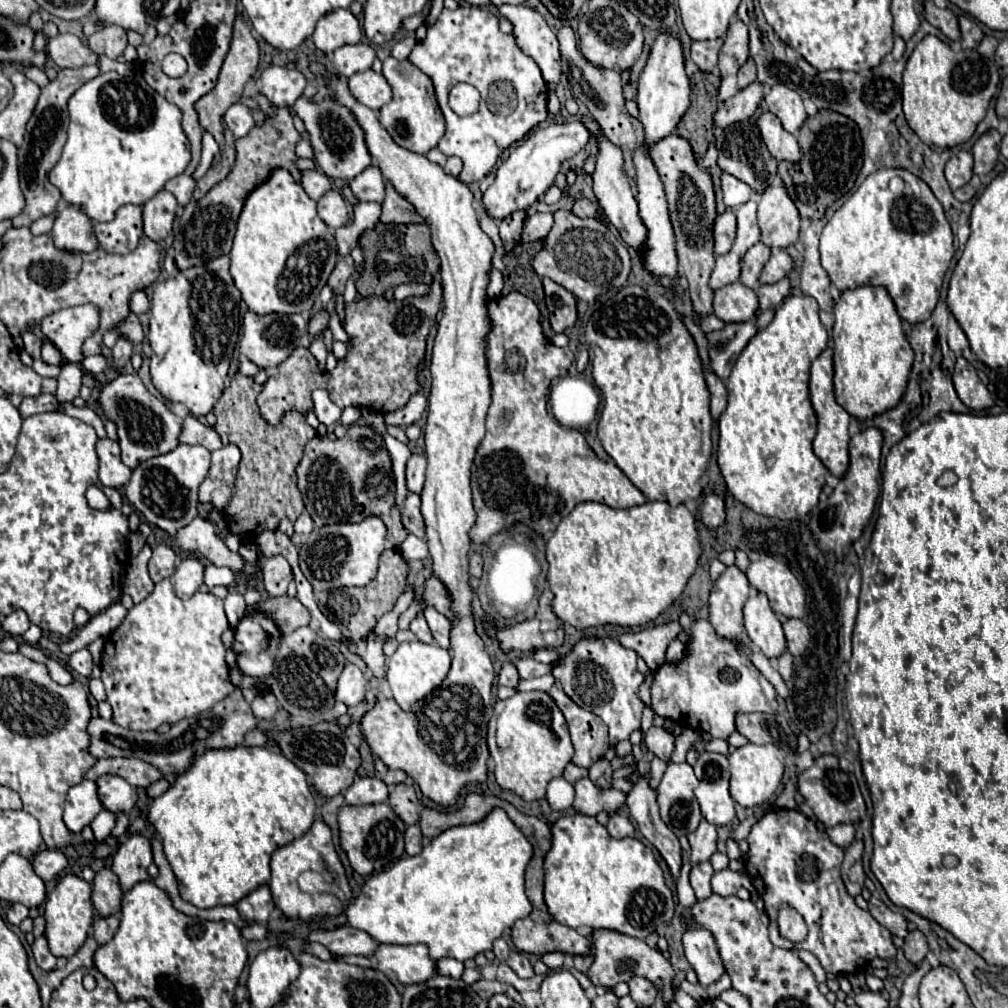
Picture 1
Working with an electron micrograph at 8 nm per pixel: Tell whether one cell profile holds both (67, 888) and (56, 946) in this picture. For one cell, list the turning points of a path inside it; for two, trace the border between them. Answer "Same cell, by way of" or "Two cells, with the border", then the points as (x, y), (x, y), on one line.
Same cell, by way of (68, 919)

